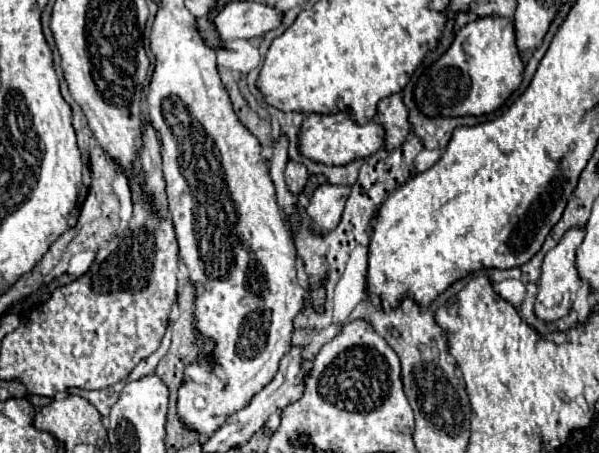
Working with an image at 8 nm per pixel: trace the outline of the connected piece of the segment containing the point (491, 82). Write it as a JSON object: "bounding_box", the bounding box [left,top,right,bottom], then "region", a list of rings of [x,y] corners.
{"bounding_box":[416,17,524,117],"region":[[[480,17],[456,33],[450,49],[430,65],[416,83],[416,103],[422,113],[434,117],[484,115],[496,111],[522,83],[524,59],[514,39],[514,23],[508,17]]]}

